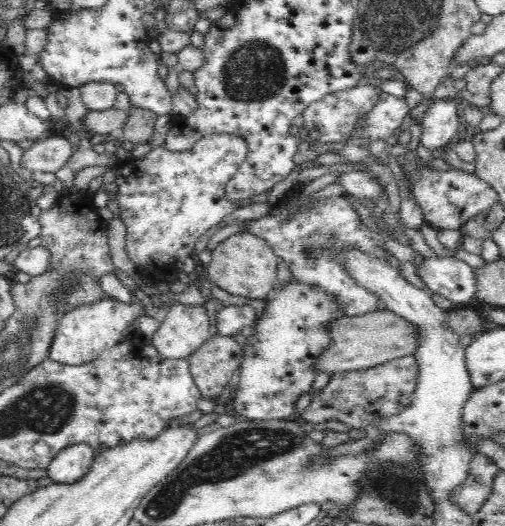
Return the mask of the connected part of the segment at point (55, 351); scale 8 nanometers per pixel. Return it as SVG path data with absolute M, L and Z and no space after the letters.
M114 298L104 299L78 306L66 312L58 321L50 349L50 360L58 364L82 365L95 361L101 353L113 349L120 343L126 328L140 315L144 315L145 306L137 303L122 303Z

